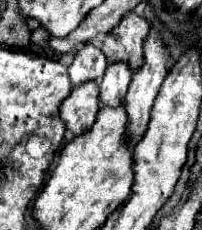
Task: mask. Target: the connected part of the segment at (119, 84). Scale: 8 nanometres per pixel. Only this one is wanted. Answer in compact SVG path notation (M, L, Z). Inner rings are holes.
M113 63L107 67L99 83L99 101L107 107L119 107L125 99L125 91L131 83L133 71L125 63Z

